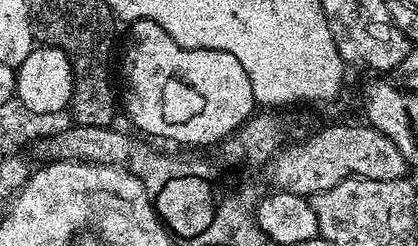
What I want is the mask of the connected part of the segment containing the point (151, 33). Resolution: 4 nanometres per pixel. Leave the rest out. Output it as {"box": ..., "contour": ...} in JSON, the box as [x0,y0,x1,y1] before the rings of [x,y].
{"box":[123,21,253,147],"contour":[[[134,21],[131,29],[133,42],[125,53],[123,109],[129,112],[134,130],[142,129],[137,131],[150,133],[145,134],[150,138],[166,137],[181,145],[213,147],[253,116],[251,79],[247,79],[247,71],[243,71],[235,55],[183,47],[159,23]]]}

